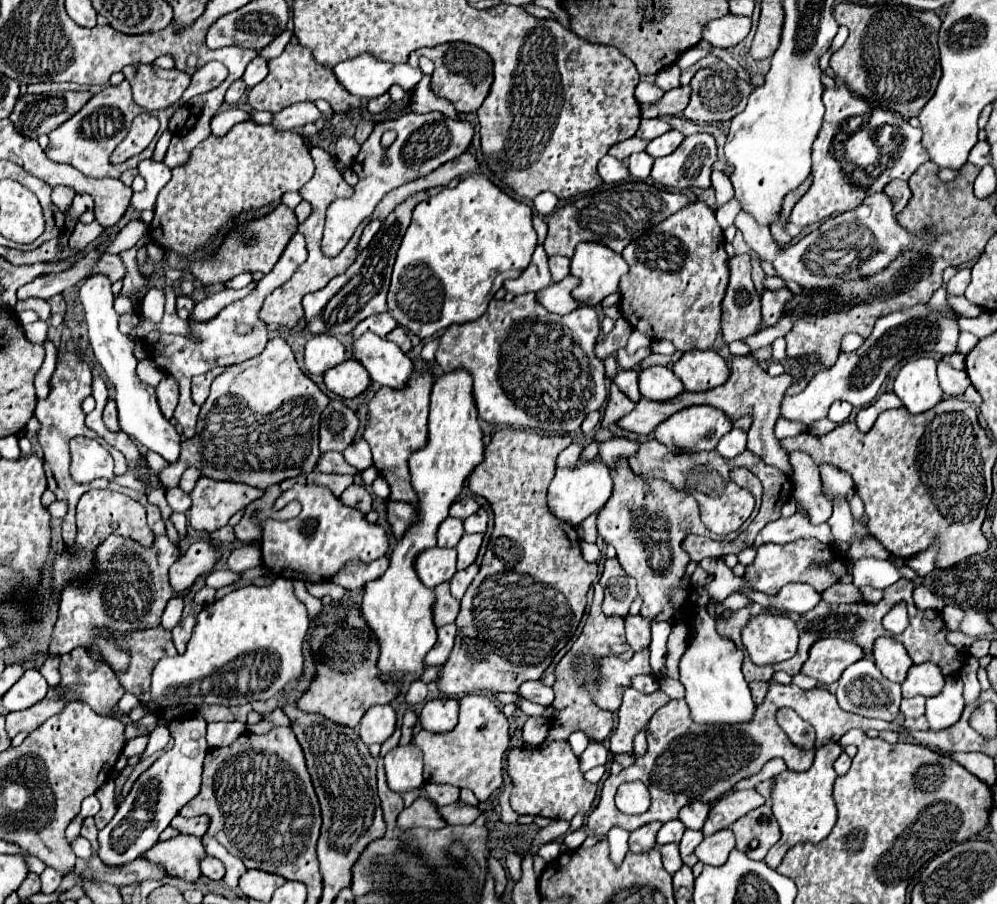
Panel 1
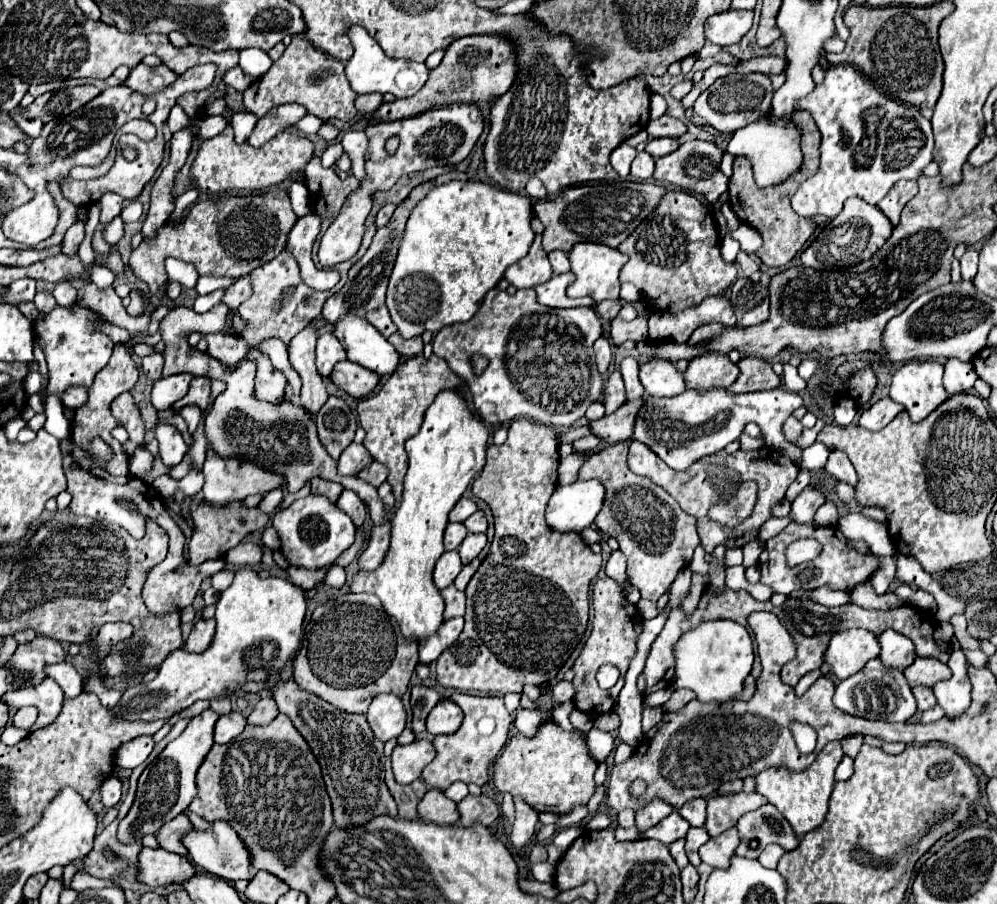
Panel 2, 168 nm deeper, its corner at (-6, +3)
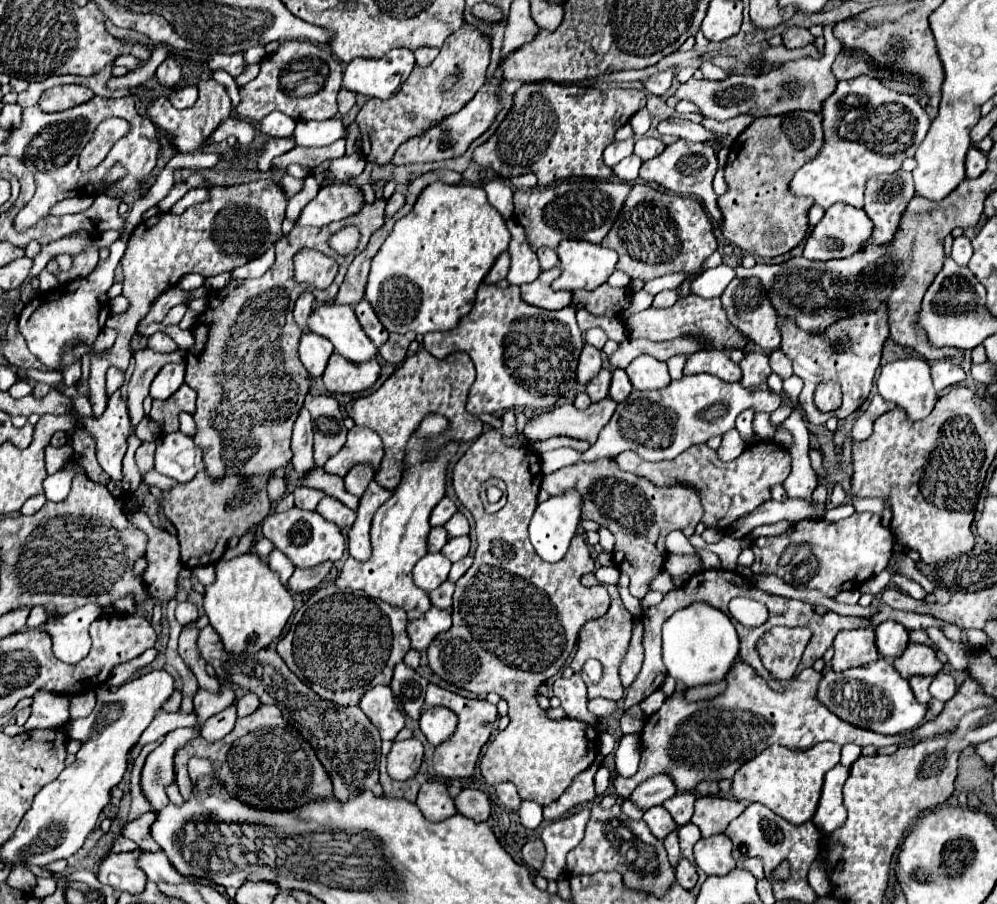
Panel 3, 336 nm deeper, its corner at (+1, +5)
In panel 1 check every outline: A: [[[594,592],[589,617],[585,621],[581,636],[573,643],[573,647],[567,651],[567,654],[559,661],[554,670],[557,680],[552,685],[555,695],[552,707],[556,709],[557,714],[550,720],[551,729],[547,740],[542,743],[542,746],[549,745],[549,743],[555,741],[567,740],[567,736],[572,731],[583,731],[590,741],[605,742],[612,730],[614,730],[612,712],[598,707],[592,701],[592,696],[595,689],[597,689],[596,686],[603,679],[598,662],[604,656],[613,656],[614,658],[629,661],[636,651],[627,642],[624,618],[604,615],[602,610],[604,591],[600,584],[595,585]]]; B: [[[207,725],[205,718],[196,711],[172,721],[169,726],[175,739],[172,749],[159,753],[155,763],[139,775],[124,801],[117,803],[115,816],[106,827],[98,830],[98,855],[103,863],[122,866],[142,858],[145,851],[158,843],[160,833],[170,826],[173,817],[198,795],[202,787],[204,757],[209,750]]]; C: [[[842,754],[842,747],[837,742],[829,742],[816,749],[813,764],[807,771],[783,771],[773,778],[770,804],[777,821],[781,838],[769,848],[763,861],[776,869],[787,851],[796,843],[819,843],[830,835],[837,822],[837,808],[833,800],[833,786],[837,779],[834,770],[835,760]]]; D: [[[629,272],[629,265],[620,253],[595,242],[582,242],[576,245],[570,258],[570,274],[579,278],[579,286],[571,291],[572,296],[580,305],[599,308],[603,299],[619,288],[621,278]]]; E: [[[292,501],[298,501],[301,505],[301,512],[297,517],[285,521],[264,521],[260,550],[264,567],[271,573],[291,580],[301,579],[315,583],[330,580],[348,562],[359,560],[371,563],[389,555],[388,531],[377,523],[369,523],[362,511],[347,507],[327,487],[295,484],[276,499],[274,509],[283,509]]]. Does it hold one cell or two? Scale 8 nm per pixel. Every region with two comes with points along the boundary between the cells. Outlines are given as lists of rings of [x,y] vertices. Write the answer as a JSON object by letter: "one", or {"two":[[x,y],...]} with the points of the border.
{"A":"one","B":"one","C":"one","D":"one","E":"one"}

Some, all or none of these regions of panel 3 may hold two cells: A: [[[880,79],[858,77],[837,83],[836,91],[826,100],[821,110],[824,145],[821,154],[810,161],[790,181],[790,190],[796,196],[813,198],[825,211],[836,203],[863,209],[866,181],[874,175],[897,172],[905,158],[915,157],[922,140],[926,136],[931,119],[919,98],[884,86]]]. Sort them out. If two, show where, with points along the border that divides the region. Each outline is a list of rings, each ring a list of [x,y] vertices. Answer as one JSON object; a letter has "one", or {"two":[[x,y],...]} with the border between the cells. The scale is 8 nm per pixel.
{"A":"one"}

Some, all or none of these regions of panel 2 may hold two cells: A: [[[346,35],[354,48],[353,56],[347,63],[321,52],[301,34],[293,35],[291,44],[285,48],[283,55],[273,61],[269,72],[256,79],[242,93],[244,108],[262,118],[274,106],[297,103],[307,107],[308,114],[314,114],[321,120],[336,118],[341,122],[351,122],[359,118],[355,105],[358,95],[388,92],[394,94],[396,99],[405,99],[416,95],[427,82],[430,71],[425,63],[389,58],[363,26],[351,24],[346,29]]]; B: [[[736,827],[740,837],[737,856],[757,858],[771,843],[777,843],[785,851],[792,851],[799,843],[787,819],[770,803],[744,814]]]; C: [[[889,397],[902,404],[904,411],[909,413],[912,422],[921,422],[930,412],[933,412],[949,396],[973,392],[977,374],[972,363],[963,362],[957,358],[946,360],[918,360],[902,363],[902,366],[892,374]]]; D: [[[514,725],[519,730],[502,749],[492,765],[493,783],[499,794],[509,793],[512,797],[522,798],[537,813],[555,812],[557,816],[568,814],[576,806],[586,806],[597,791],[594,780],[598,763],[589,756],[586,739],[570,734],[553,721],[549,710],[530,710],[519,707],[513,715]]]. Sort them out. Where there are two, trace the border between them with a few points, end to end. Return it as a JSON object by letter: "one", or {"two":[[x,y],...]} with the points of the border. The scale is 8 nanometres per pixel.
{"A":{"two":[[344,63],[343,69],[348,83],[358,94]]},"B":"one","C":{"two":[[943,360],[941,381],[944,389],[950,395]]},"D":{"two":[[554,721],[546,723],[531,737],[519,733]]}}

